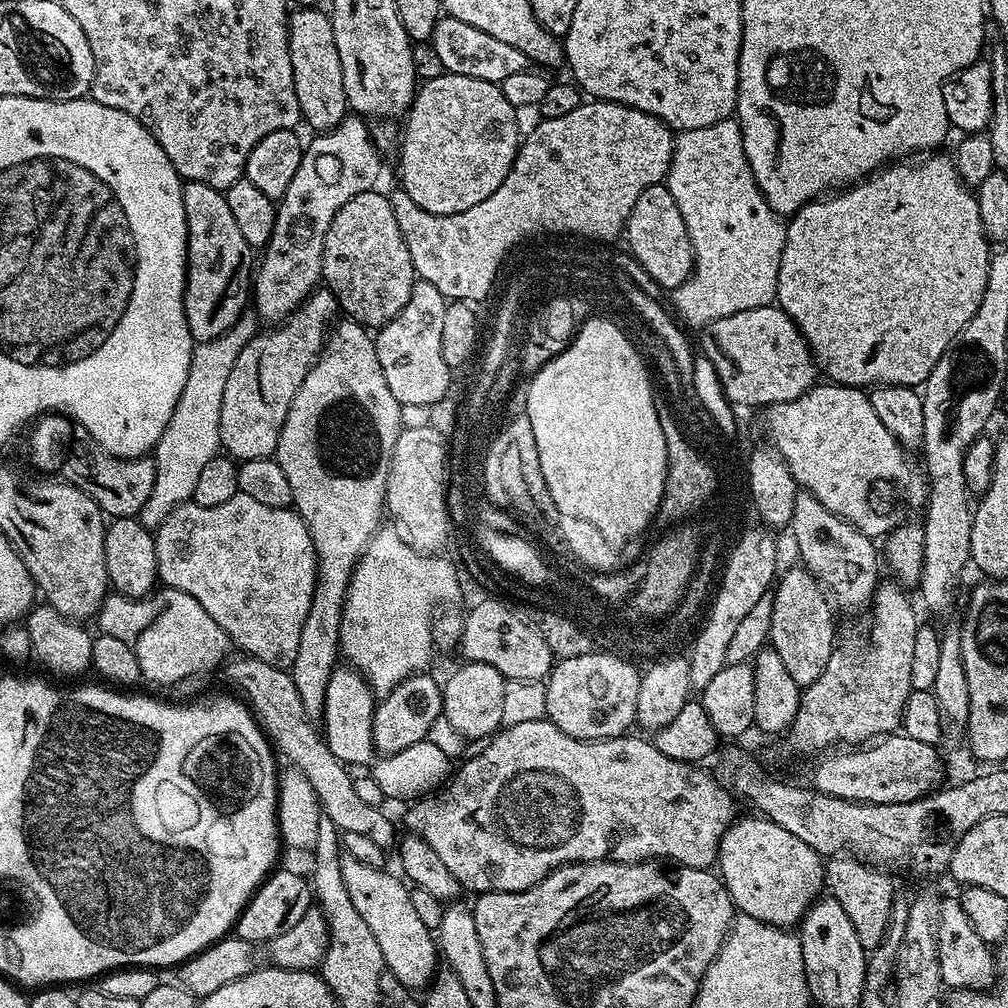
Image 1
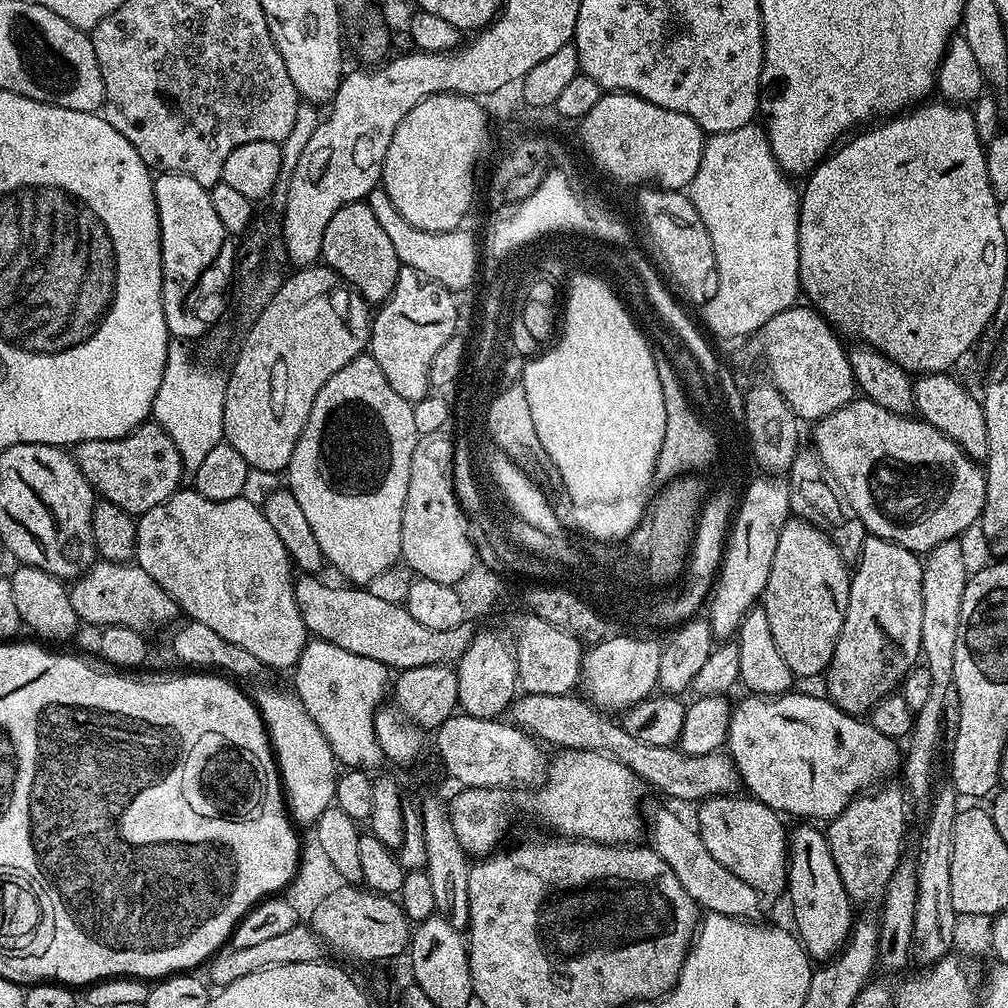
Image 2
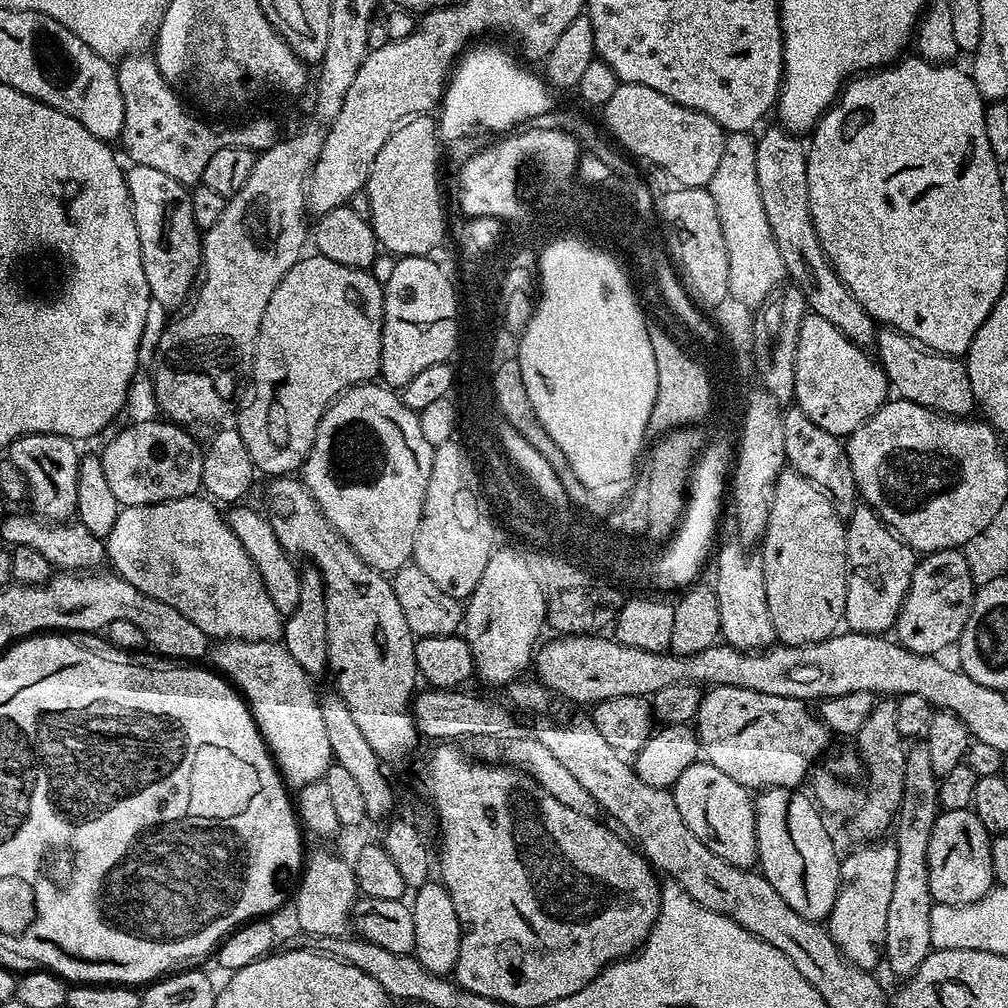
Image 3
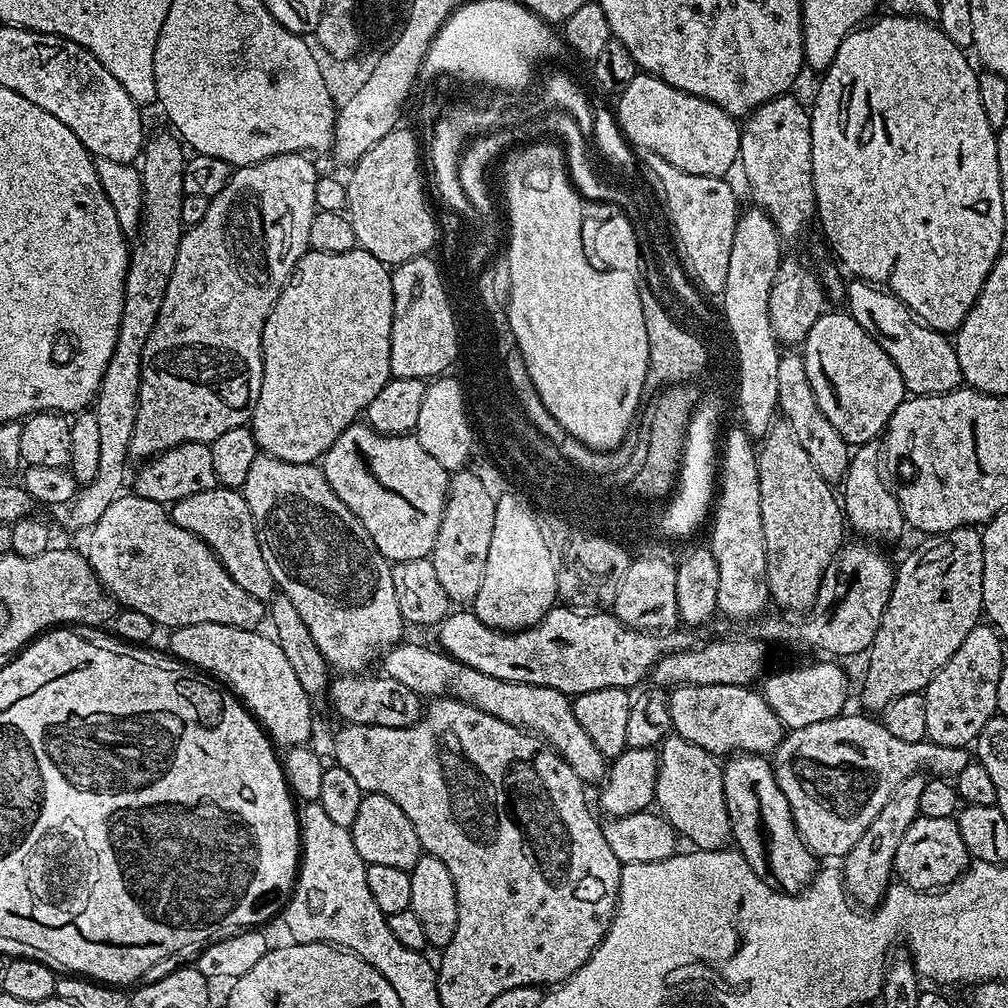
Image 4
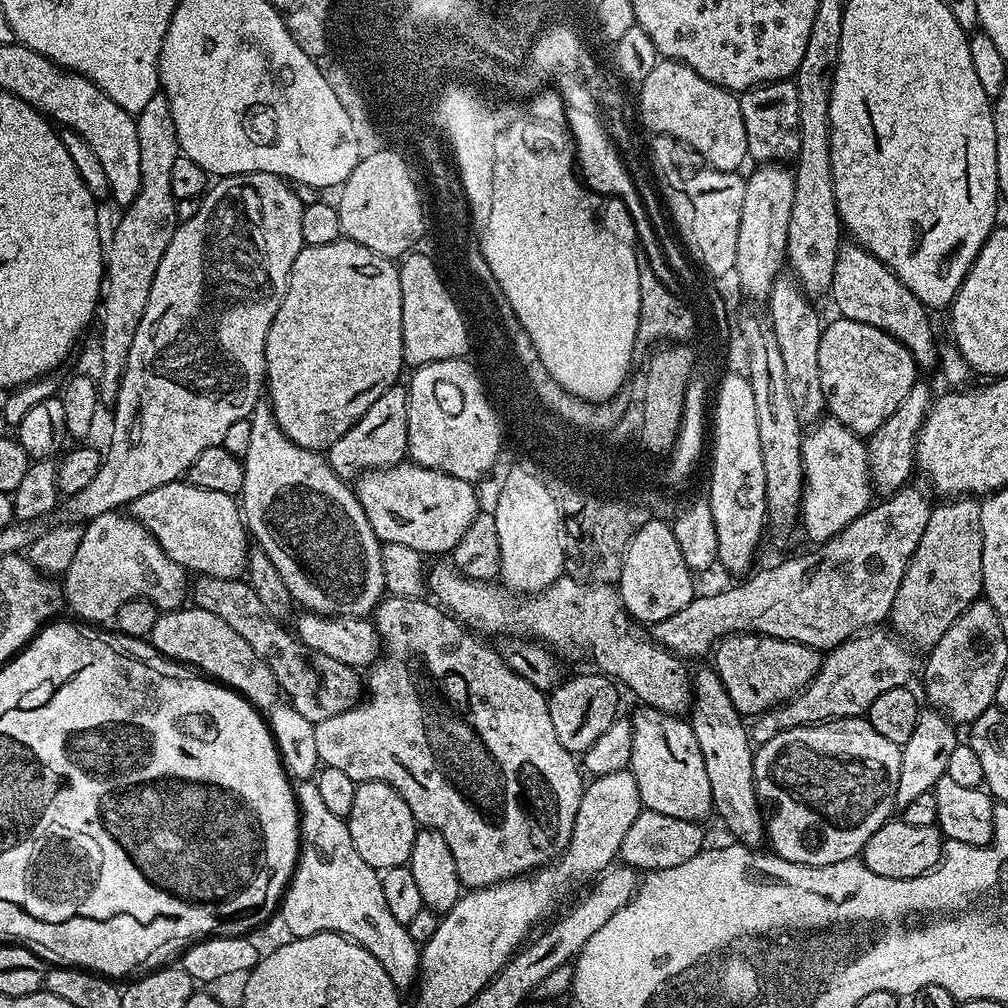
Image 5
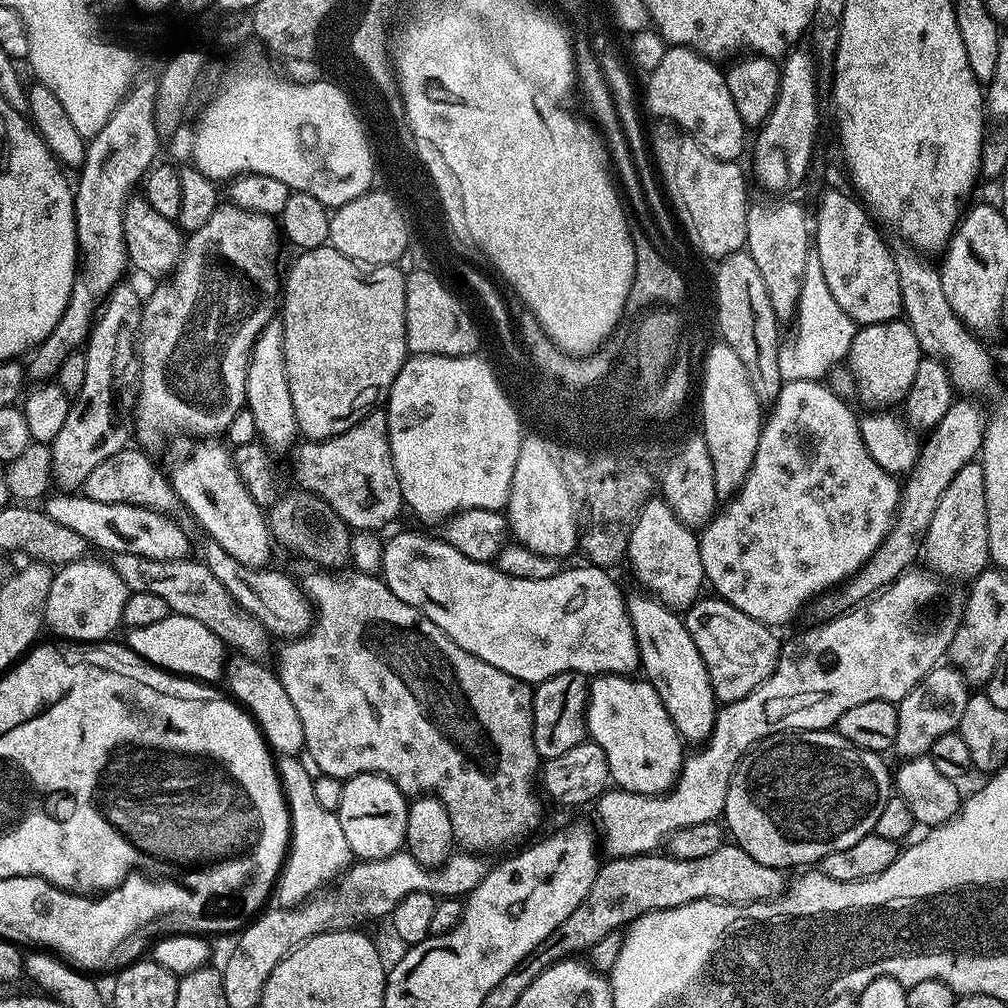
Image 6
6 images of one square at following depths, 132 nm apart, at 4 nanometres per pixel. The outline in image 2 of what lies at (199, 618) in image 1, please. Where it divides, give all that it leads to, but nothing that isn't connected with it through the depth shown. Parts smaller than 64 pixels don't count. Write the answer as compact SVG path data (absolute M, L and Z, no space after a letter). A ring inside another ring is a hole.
M97 559L68 588L70 606L74 606L77 621L99 626L126 626L130 630L151 633L151 628L168 624L178 616L176 604L135 562L119 564L113 560Z

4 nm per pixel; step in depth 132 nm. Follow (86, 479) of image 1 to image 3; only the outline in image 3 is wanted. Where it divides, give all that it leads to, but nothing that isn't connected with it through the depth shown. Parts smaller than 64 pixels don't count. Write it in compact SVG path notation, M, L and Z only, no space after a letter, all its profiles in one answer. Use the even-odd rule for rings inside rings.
M164 418L160 420L142 420L120 431L99 453L102 470L106 473L110 490L121 507L160 504L162 501L195 495L202 487L201 445L187 433L185 427Z

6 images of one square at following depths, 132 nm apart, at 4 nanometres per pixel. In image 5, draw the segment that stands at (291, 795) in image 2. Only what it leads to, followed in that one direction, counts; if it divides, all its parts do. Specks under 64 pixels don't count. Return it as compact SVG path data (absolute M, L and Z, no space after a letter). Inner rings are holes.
M181 606L175 610L161 611L158 622L154 622L150 643L172 660L193 664L196 667L193 669L240 693L257 709L271 709L281 699L280 684L271 673L270 666L250 648L249 643L237 631L232 630L218 614L210 610Z

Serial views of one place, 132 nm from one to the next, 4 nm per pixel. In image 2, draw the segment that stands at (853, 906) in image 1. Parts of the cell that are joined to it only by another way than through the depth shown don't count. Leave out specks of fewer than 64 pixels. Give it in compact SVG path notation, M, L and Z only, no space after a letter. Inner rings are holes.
M896 782L873 787L855 796L846 810L835 816L826 828L830 854L834 858L834 866L838 866L838 878L842 878L848 899L856 906L875 905L883 901L890 874L894 874L902 859L903 852L900 851L904 848L904 823L908 820L904 813L906 792L899 783L892 783Z

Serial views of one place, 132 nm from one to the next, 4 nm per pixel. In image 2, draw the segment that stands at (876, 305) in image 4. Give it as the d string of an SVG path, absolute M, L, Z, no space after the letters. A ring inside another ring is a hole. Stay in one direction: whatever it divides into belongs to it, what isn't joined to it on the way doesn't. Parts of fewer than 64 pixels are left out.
M929 372L913 383L915 411L919 419L938 429L950 438L970 459L984 462L988 459L990 441L986 438L986 414L984 405L964 384L959 384L948 372Z

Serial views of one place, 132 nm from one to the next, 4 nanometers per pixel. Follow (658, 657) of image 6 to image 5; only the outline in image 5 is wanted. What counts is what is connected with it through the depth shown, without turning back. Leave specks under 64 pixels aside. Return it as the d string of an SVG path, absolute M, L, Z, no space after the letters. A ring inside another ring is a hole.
M715 667L698 669L690 683L690 723L694 738L698 738L698 750L702 750L702 762L706 762L715 815L720 815L721 822L732 831L731 839L735 843L759 849L766 840L766 816L756 799L756 787L752 781L754 745L746 729L745 717L734 710L734 702L730 702L730 694L726 694L726 686L722 686L722 678L718 678Z

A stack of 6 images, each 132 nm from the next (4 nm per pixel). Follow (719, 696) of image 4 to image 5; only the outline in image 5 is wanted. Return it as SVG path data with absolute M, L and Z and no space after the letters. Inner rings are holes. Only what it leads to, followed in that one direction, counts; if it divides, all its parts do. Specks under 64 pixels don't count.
M445 562L427 573L426 588L451 615L477 633L512 632L508 634L539 642L557 654L589 652L597 664L593 665L625 689L628 687L641 705L673 714L689 711L692 685L689 672L684 670L685 661L661 648L629 616L615 583L584 583L565 574L541 592L513 598L499 583L471 580Z

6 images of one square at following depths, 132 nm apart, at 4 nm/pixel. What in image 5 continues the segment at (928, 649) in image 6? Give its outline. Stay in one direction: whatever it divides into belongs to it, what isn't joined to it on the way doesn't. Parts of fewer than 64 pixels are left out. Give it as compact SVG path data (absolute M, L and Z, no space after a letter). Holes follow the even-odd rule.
M865 630L831 649L821 659L816 677L799 695L755 717L750 724L750 739L753 745L759 746L769 741L774 734L800 725L865 715L882 692L907 685L912 671L915 668L917 671L918 668L918 664L912 661L912 656L908 653L909 645L891 631L880 631L884 630Z

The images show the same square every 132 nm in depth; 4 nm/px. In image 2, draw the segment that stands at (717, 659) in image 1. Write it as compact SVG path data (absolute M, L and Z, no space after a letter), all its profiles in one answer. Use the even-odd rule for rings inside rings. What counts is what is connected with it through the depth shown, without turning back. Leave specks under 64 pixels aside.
M760 474L757 480L751 480L747 481L735 509L718 575L706 604L706 619L716 638L735 637L744 615L763 597L770 578L770 562L774 562L774 549L778 546L778 534L790 519L788 486L784 480L772 474Z

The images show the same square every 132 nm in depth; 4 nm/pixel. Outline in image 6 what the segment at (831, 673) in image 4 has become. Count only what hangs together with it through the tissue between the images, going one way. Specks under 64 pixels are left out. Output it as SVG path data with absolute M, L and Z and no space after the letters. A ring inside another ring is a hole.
M697 599L695 604L691 604L682 619L686 630L690 630L690 638L694 638L694 646L698 646L698 654L702 654L702 662L706 662L717 701L721 705L738 702L738 698L746 698L750 690L774 674L782 640L772 633L775 631L769 625L750 618L750 614L742 614L742 610L738 610L730 601L704 599Z

